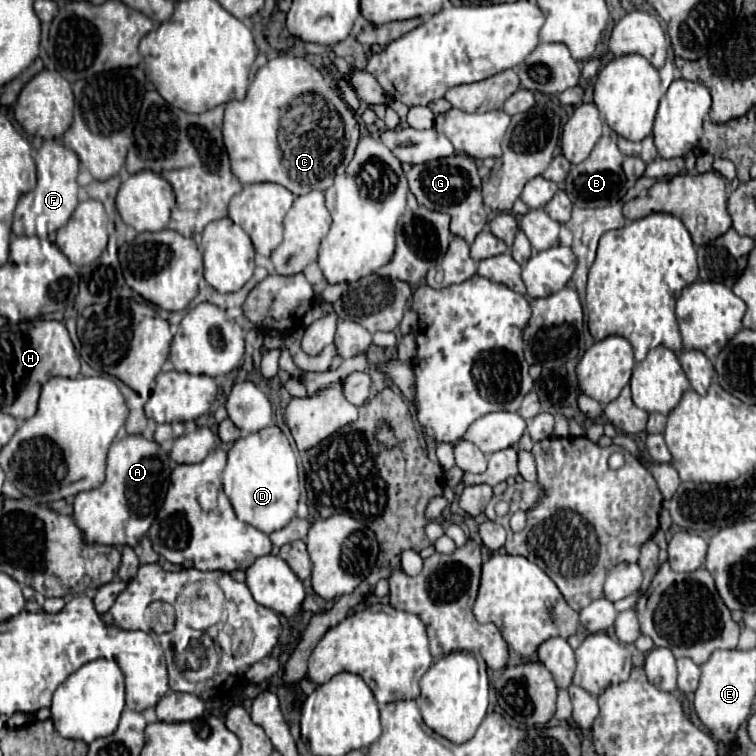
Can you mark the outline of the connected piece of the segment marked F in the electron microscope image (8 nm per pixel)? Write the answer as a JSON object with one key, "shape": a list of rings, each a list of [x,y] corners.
{"shape":[[[44,140],[38,154],[36,154],[36,168],[38,168],[38,184],[34,190],[24,194],[20,198],[20,204],[16,208],[16,222],[14,222],[14,234],[32,234],[34,230],[38,236],[52,234],[58,228],[62,228],[70,214],[74,212],[74,206],[78,204],[78,172],[80,172],[80,158],[68,150],[58,140]]]}

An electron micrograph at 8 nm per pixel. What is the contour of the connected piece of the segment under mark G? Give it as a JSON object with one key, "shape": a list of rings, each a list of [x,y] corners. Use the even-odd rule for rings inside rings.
{"shape":[[[454,154],[448,158],[412,166],[412,170],[408,172],[408,184],[420,204],[424,206],[434,204],[434,208],[450,214],[452,216],[450,232],[464,238],[468,244],[472,244],[476,236],[486,228],[488,212],[482,202],[482,182],[474,158],[466,154]]]}

